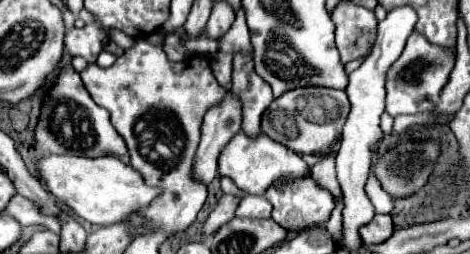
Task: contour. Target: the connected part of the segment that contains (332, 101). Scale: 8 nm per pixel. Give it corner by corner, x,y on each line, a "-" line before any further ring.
302,87
290,89
276,97
270,107
262,113
262,131
282,143
284,147
292,149
298,155
312,153
312,155
326,155
340,139
342,127
346,123
350,111
350,101
344,91
330,89
330,87

